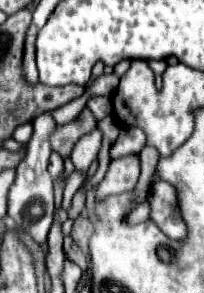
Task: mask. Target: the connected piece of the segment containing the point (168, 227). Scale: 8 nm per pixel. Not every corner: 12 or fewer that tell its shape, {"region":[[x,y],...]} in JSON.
{"region":[[166,181],[150,189],[150,219],[174,241],[188,237],[178,191]]}

